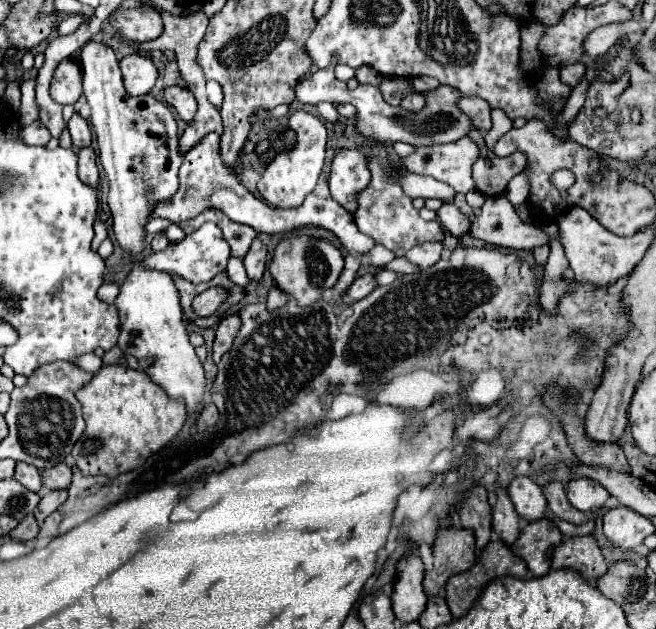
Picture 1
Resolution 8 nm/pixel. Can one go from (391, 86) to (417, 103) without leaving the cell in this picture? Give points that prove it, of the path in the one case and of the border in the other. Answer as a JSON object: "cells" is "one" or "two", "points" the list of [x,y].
{"cells":"two","points":[[398,107],[400,106],[402,99],[408,93],[411,93],[412,90]]}

